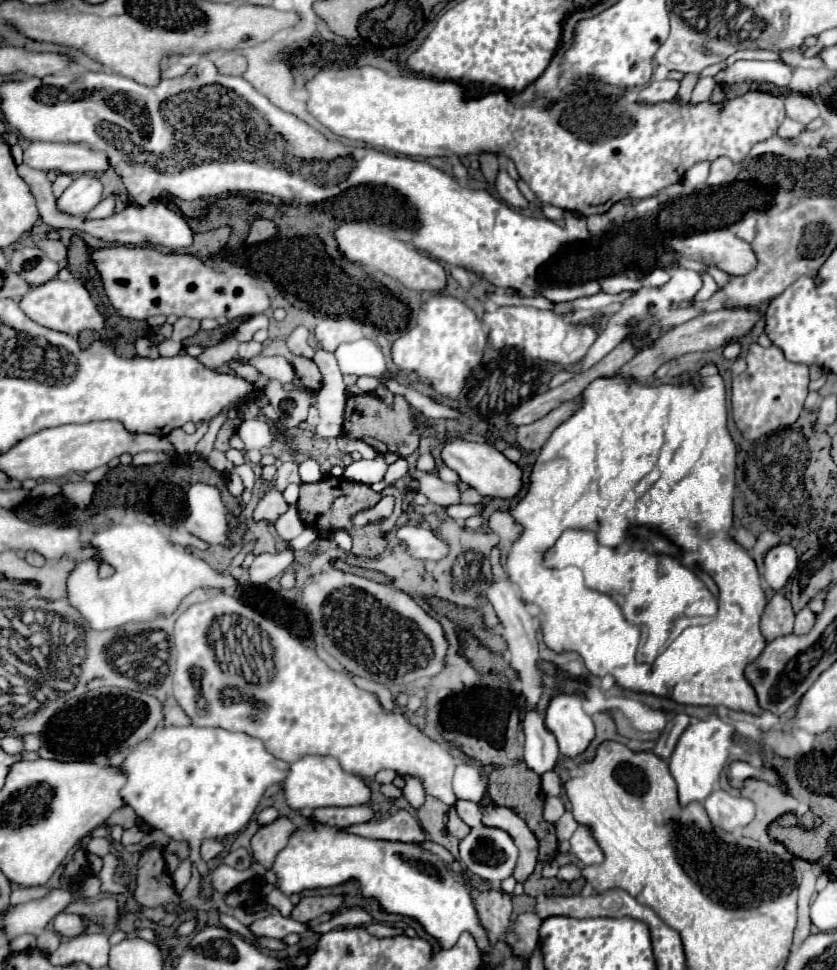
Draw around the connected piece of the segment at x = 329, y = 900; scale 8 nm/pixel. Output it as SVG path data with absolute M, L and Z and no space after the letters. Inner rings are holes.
M324 895L324 897L304 897L292 911L292 919L300 923L308 923L324 913L332 913L342 905L342 897Z

